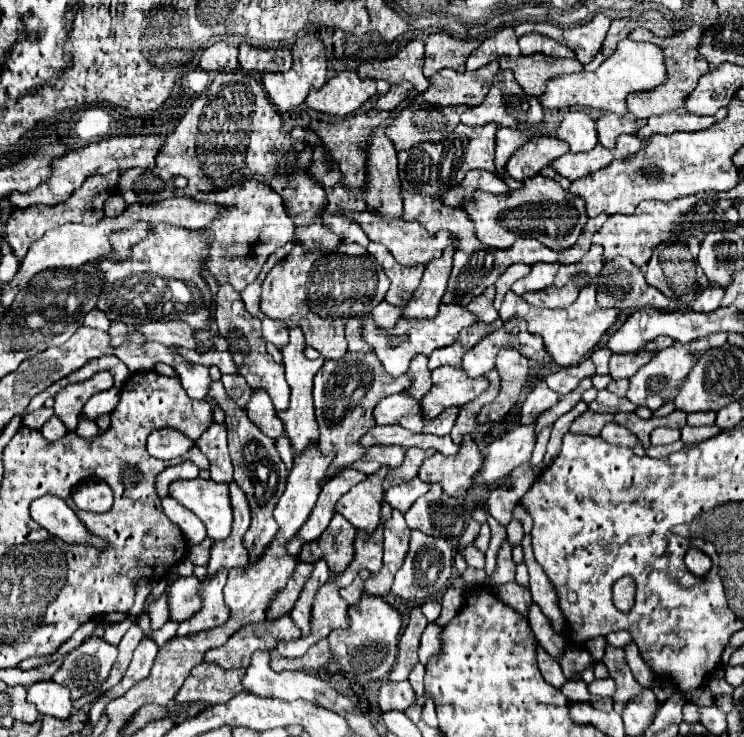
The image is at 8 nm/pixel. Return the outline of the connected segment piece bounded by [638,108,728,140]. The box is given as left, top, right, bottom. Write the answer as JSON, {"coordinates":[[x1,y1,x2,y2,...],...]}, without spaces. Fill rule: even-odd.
{"coordinates":[[680,108,660,116,650,117,648,123,638,131,638,138,644,140,650,135,672,135,676,131,704,131,712,127,716,121,724,119,724,115,728,115,726,109,720,109,712,117,700,117,694,113,686,113,684,108]]}

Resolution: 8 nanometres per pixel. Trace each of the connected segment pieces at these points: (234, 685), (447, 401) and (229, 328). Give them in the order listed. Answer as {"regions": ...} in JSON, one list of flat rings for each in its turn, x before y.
{"regions":[[[202,663,194,669,194,689,180,689,174,701,176,703,202,701,206,705,224,703,236,691,244,691,244,687,240,685,242,675,244,675,244,669,224,671,214,663]],[[438,367,432,371,432,387,420,399,420,407,424,409,424,419,438,417,448,407,460,407,472,399,476,399,488,381,484,377,468,377,460,367]],[[220,287,216,295,216,323,218,323,218,335,228,341,228,351,236,363,238,375,242,375,252,389,266,389,276,411,282,411,288,407,290,387,284,379,284,367,274,363,272,355,266,351,266,339,262,339,262,323,256,315,250,315,244,307,244,301,240,293,234,287]]]}

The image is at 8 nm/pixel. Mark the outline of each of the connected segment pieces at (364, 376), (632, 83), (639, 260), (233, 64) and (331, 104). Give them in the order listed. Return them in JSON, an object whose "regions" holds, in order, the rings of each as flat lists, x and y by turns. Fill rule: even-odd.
{"regions":[[[346,353,342,359,328,359,324,363,314,377,312,397,320,425,320,449,324,453,336,451,326,477,338,475,342,467,362,457,364,447,358,441,370,427,374,427,372,409,380,399,400,393,406,387,410,387,410,377,406,373,398,377,388,375,374,353]],[[622,39,618,49,592,73,580,71,572,75,558,75,546,83,544,95,540,95,540,105,544,111,564,109,564,107,584,107,584,109,600,109,612,111,618,115,626,113,626,95,634,91,646,91,666,81,664,55,662,49,654,43,640,43,632,39]],[[699,193,693,196,680,197,680,199,674,199,674,201,668,201,667,203,650,200,642,201,634,211,634,215,612,215,606,219,602,229,592,237,592,243,598,243,604,247,604,259,614,259,618,255,622,257,628,257,636,267,642,267,648,263,650,255,652,255,652,249,656,247,656,243,662,243,668,239,668,233,670,231,678,231,684,229,682,223,686,223,688,219,692,221,700,221,700,201,705,200,708,197,706,193]],[[218,41,204,49,200,57,200,67,206,71,230,71,238,67,238,47]],[[340,71,330,77,324,87,310,91,306,105,330,115,350,115,376,93,376,81,362,79,358,71]]]}

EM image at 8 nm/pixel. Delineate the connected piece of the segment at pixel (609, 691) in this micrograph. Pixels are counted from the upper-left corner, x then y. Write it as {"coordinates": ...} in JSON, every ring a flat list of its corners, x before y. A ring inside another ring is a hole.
{"coordinates":[[594,679,590,685,588,685,588,691,592,695,600,695,600,697,612,697,616,693,616,683,612,683,612,679,604,679,604,681,598,681]]}

